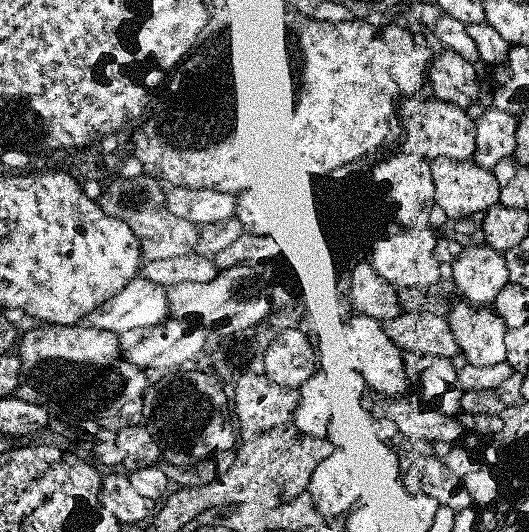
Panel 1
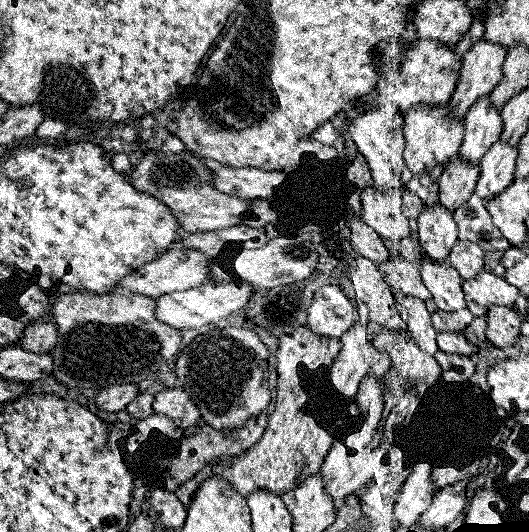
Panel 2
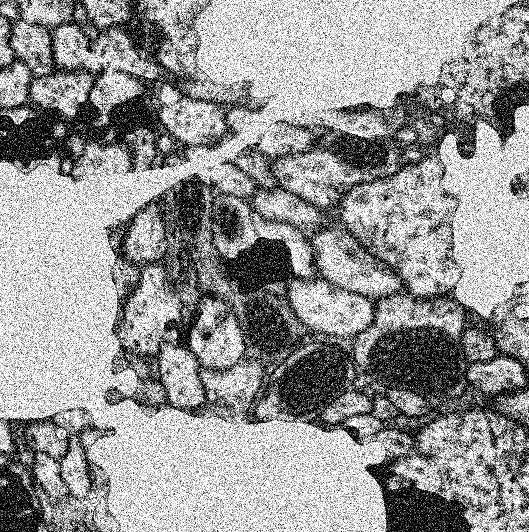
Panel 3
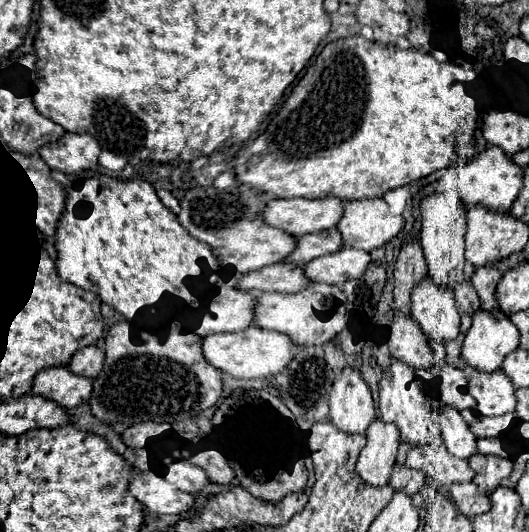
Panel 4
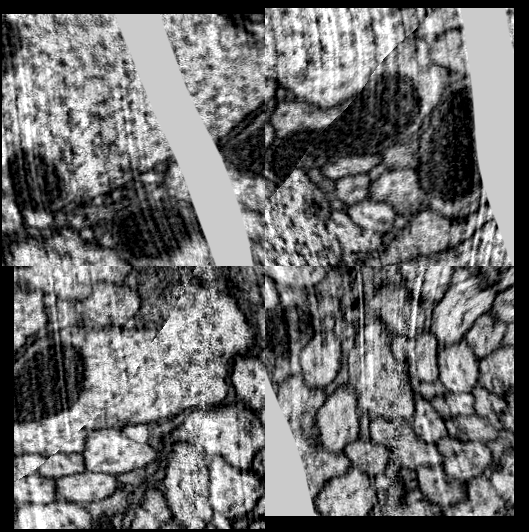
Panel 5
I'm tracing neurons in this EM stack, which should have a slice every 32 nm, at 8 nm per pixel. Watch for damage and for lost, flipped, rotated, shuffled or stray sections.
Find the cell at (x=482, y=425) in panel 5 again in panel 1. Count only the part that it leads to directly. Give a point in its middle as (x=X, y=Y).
(x=474, y=401)

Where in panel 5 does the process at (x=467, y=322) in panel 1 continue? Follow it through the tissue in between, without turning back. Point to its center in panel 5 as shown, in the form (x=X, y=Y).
(x=458, y=368)

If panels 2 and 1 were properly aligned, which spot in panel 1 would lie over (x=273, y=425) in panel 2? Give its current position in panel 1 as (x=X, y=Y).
(x=242, y=460)

